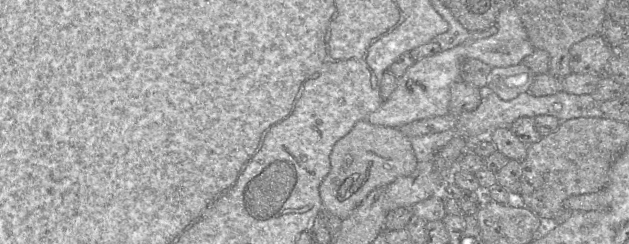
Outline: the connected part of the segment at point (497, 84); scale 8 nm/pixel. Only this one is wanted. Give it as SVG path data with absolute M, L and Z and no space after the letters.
M524 64L491 69L486 90L496 93L503 100L512 100L528 92L535 74Z

